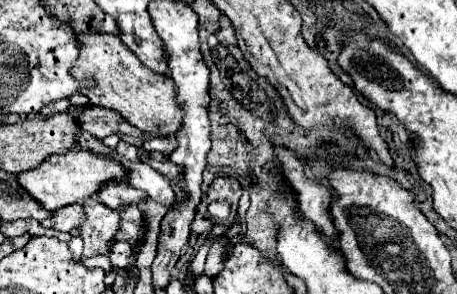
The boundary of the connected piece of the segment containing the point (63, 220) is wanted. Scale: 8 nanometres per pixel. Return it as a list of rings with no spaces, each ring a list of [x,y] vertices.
[[[64,206],[56,212],[52,212],[52,218],[46,220],[46,226],[60,230],[60,232],[70,232],[78,224],[84,222],[84,210],[82,206]]]

